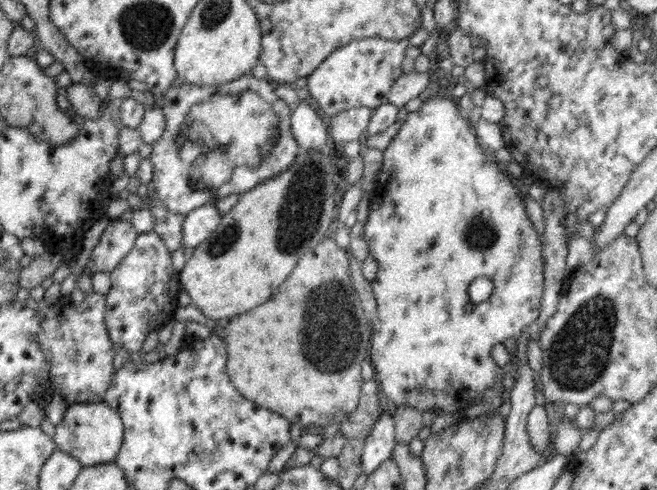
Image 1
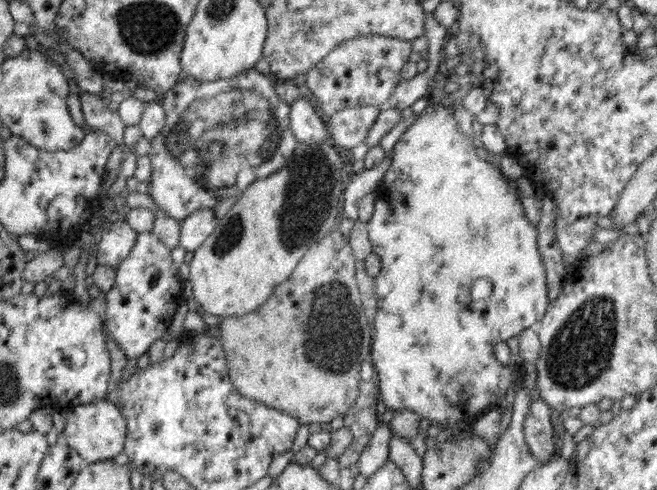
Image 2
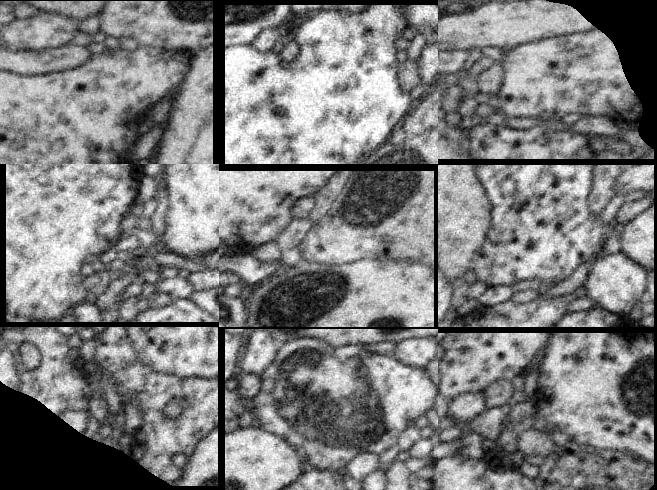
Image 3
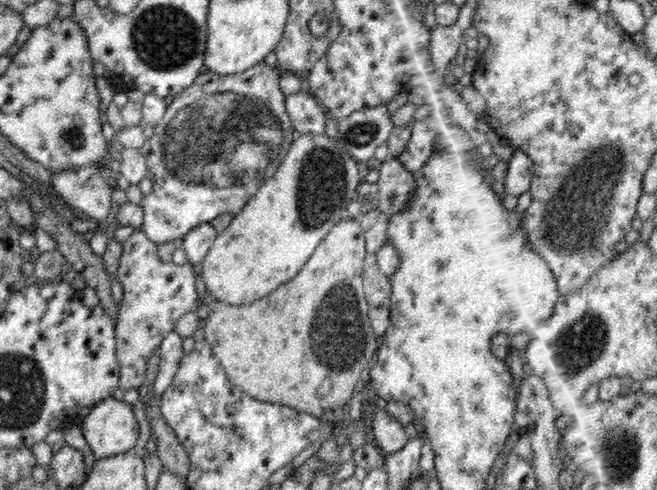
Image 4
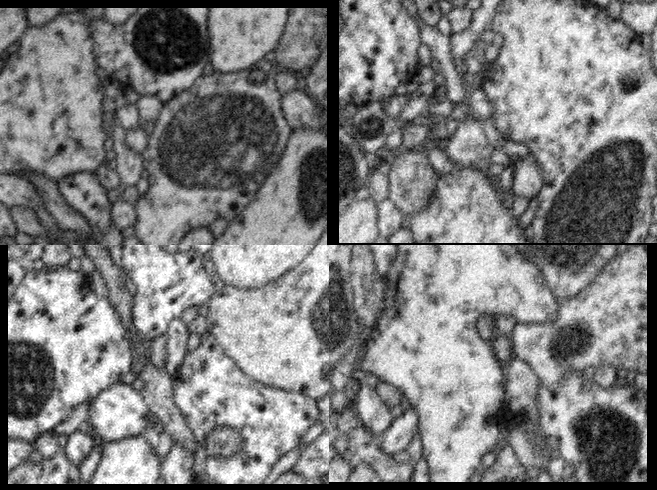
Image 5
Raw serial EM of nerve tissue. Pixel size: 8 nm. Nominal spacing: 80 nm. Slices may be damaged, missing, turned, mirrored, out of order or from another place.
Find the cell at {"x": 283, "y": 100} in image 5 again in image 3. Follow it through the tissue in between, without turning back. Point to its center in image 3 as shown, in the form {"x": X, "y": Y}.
{"x": 261, "y": 348}

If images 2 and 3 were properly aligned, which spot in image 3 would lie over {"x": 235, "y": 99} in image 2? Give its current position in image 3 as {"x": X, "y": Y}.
{"x": 294, "y": 415}

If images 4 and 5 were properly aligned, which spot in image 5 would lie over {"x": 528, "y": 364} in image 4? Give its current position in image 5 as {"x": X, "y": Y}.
{"x": 515, "y": 350}

